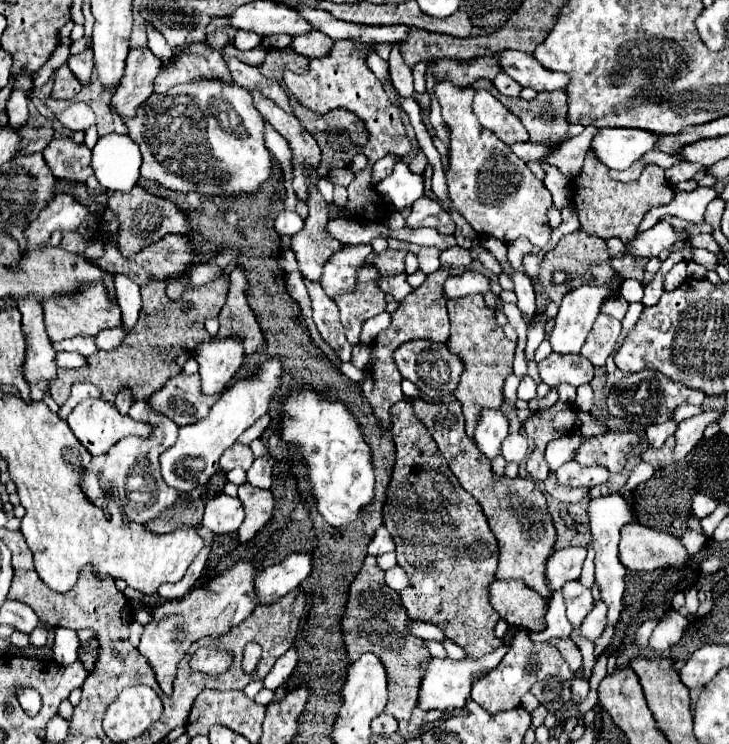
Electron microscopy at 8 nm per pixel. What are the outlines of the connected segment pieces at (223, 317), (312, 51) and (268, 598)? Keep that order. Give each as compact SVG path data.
M235 266L231 272L231 286L225 306L219 312L219 338L239 334L245 344L245 354L257 352L263 346L263 334L257 324L257 318L247 302L247 276L241 266Z
M313 30L309 34L301 34L297 38L293 38L291 42L291 48L297 52L297 54L303 54L307 58L313 58L313 56L323 56L331 50L333 46L333 40L323 36L319 30Z
M293 552L283 562L265 568L255 582L261 604L273 602L273 598L285 596L289 590L299 586L311 572L313 556L311 552Z

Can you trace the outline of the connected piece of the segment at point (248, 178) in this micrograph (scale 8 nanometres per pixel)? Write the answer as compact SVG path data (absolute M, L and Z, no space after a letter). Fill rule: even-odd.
M193 80L169 88L167 94L151 94L145 106L137 108L133 118L125 120L127 136L141 148L141 176L165 188L199 194L255 194L271 174L271 154L263 142L263 118L253 106L249 90L237 82Z

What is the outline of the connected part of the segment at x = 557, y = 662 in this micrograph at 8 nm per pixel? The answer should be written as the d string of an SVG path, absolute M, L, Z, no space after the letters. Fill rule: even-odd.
M515 628L513 634L511 634L509 652L505 654L501 666L497 666L497 670L491 670L487 676L479 678L473 684L471 698L481 708L485 708L489 714L513 710L513 708L519 706L521 696L525 692L529 692L535 682L539 682L547 676L559 676L563 680L569 680L569 678L573 678L573 672L569 670L569 664L565 662L565 658L561 656L561 652L555 646L551 646L549 642L533 642L529 638L529 630Z

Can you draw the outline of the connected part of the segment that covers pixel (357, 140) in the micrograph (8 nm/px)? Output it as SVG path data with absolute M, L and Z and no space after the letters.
M293 104L293 114L295 118L313 134L313 138L317 140L321 152L323 152L323 160L321 160L321 168L319 168L319 176L321 178L327 178L327 174L331 170L337 170L337 168L347 168L353 160L355 154L363 152L363 146L367 144L367 128L365 124L351 112L347 112L345 108L335 108L333 112L327 112L325 116L319 116L319 114L313 114L311 110L303 108L301 104Z

